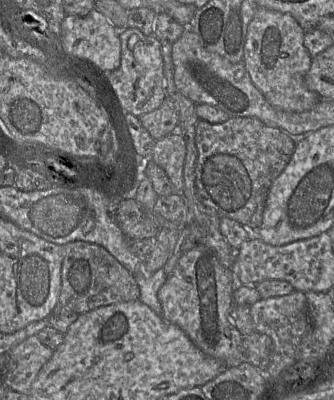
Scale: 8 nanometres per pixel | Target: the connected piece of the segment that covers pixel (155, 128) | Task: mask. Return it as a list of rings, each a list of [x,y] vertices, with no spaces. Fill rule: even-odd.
[[[167,96],[157,109],[138,118],[150,135],[155,140],[159,140],[176,131],[178,124],[177,106]]]

